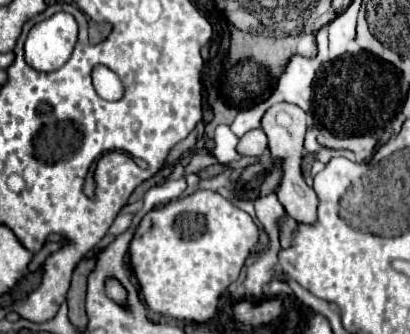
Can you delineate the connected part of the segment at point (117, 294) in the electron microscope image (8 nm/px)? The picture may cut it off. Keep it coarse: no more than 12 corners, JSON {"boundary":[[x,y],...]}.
{"boundary":[[107,281],[107,295],[117,303],[125,303],[127,297],[121,283]]}

